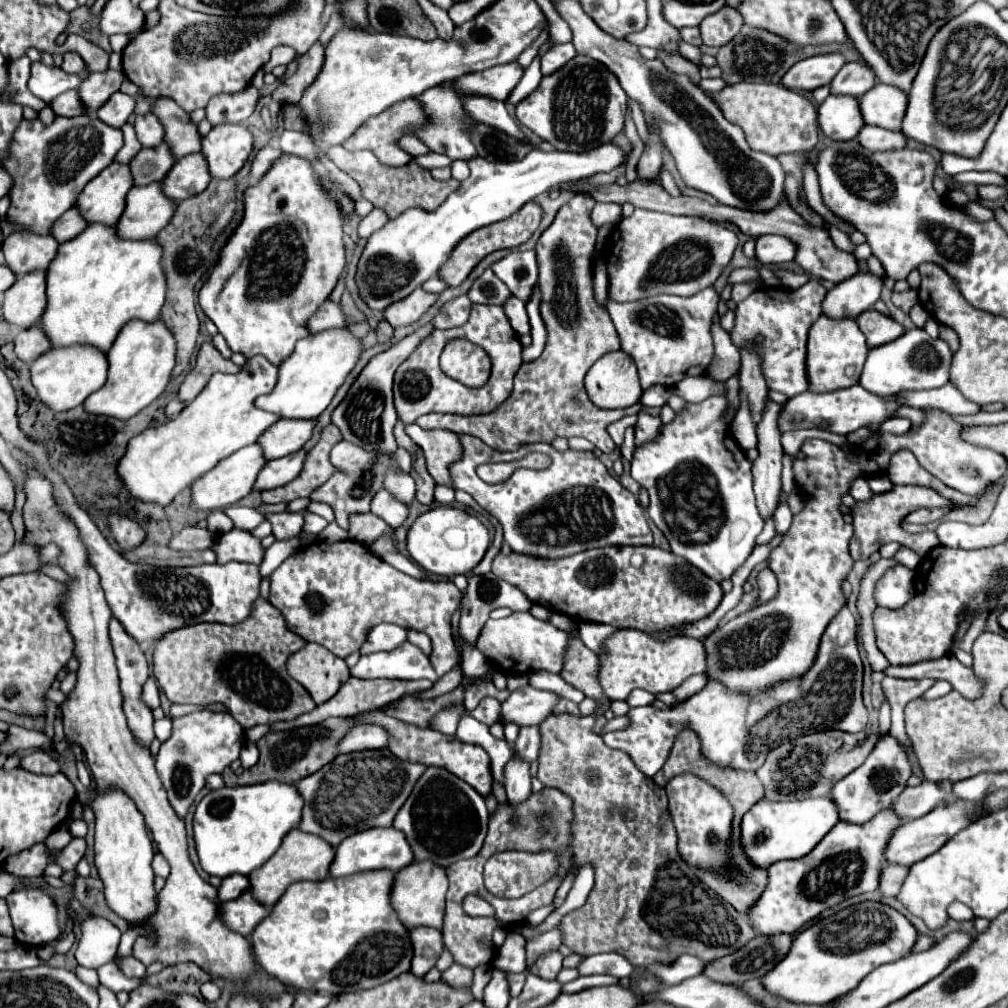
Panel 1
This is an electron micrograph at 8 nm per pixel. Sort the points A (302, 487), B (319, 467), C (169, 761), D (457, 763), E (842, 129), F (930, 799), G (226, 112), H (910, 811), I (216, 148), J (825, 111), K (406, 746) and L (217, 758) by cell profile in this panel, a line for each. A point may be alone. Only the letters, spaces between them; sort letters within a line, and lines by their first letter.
A B
C L
D K
E J
F H
G
I

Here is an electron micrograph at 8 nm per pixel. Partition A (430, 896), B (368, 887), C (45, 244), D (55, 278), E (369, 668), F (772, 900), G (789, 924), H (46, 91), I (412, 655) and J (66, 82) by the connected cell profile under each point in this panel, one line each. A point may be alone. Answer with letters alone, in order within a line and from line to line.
A
B
C
D
E I
F G
H J

